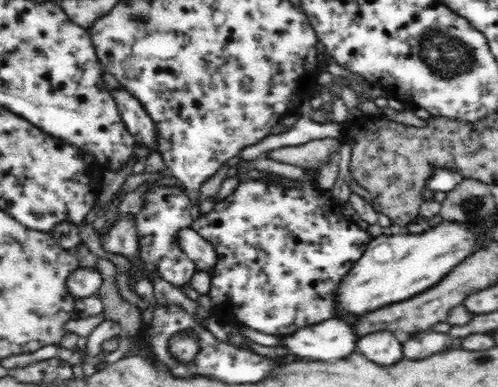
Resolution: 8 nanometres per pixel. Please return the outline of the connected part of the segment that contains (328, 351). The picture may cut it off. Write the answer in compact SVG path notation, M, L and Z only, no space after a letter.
M332 318L314 326L300 328L290 336L284 335L282 346L294 356L330 362L352 354L356 336L352 336L352 328L348 324Z

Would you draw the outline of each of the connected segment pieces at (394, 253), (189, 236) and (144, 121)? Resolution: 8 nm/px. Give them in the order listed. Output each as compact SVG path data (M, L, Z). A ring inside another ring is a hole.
M443 221L422 234L403 236L398 230L394 235L372 238L362 256L337 284L339 312L364 315L431 289L467 256L482 249L474 235L475 231L464 224Z
M184 228L179 234L180 247L187 252L188 258L195 261L198 270L212 273L219 264L219 253L211 241L204 239L198 232Z
M124 88L116 89L114 97L122 120L137 144L155 150L156 144L158 144L156 125L142 103Z

